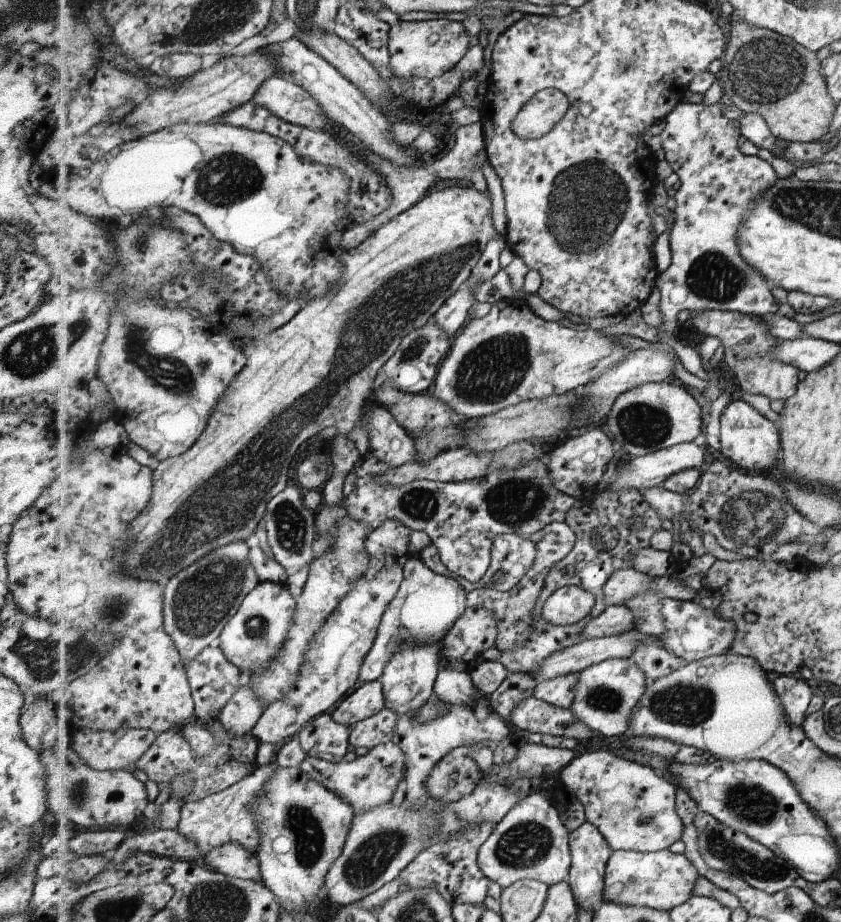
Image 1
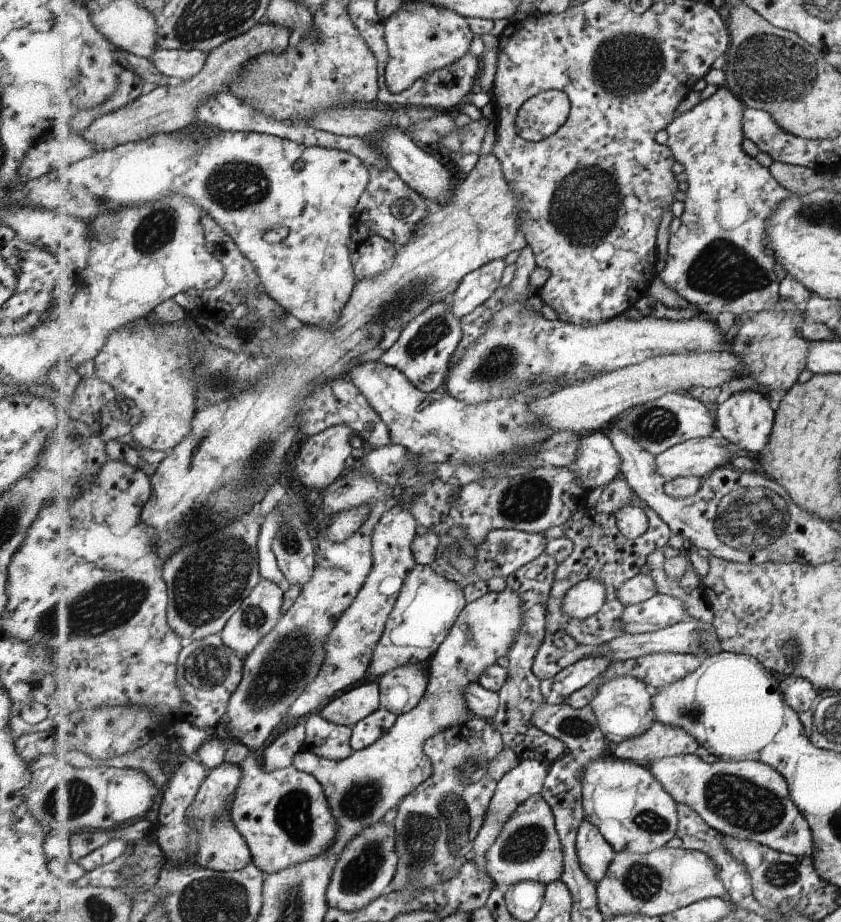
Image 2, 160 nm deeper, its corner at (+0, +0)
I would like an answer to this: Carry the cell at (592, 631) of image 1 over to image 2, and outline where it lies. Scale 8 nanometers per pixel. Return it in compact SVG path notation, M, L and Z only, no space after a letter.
M657 593L647 602L626 606L622 627L627 633L650 633L690 619L687 606L673 596Z

